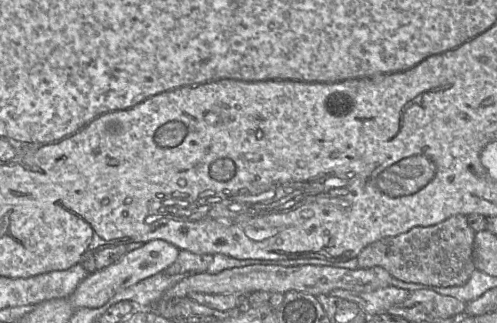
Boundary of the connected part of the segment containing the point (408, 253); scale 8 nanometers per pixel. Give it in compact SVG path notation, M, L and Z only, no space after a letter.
M453 215L446 220L428 227L413 227L409 231L393 237L385 237L367 245L357 256L359 268L382 267L392 277L403 282L436 287L464 285L475 270L473 243L475 232L470 228L465 215Z

